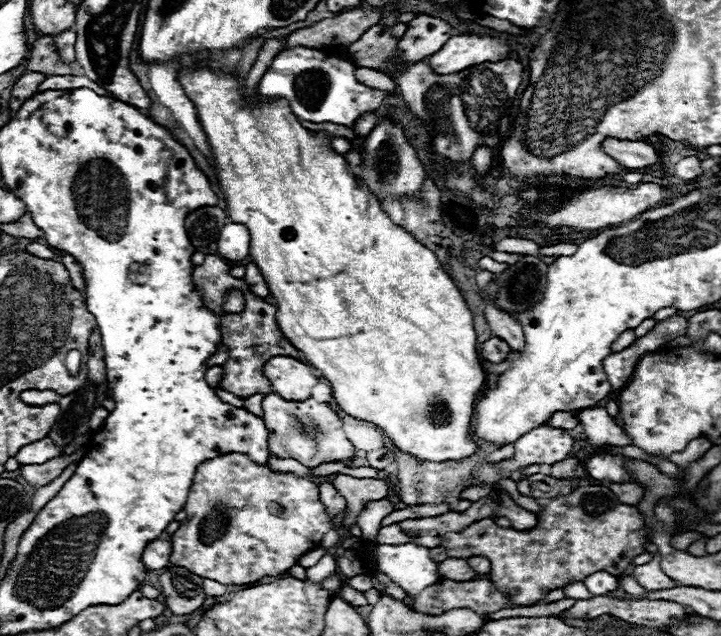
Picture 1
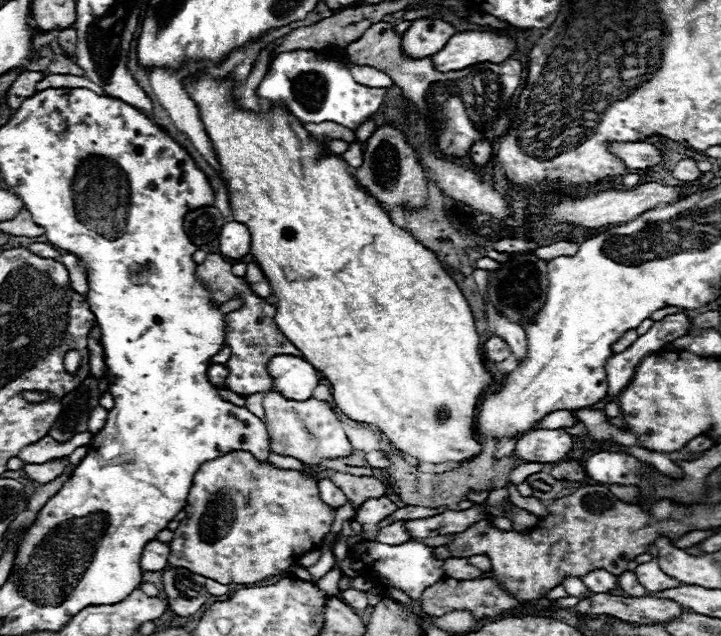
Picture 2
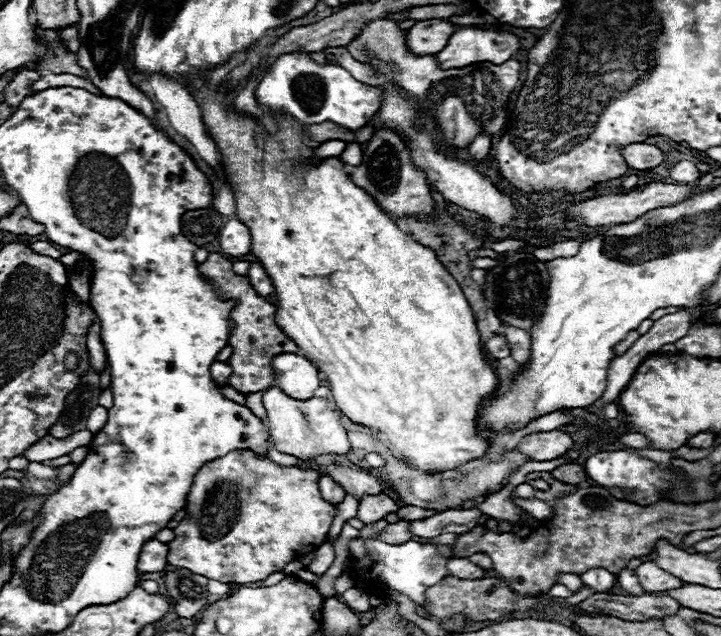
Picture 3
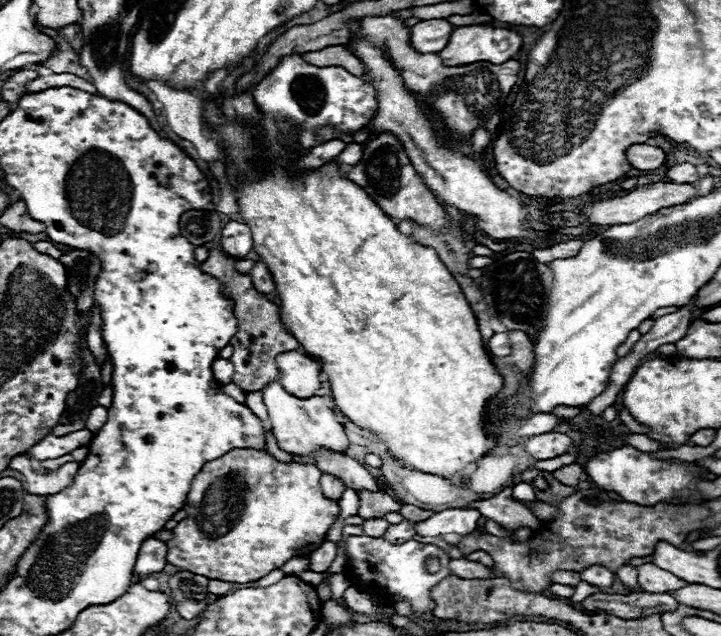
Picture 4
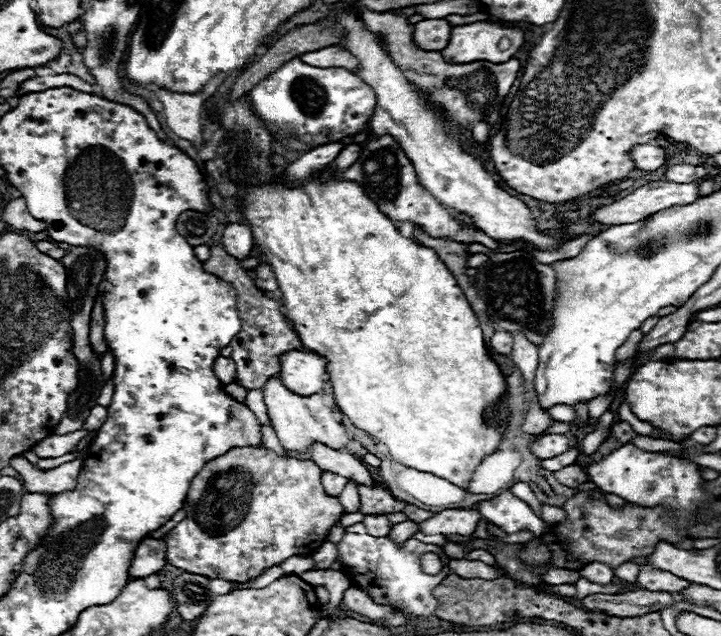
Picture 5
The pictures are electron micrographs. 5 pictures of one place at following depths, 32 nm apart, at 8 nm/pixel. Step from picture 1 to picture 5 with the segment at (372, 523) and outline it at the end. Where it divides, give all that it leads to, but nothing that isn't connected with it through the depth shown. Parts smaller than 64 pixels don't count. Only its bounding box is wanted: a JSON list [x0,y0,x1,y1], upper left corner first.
[358,482,408,514]

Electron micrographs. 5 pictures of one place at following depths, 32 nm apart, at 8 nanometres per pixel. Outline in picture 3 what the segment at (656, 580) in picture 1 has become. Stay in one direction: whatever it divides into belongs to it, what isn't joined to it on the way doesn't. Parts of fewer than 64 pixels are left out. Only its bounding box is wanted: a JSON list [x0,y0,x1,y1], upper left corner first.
[636,562,684,592]

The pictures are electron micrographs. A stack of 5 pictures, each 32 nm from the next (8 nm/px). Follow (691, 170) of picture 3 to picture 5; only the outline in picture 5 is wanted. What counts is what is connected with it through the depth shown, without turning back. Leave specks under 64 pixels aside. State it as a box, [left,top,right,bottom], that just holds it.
[664,164,698,184]

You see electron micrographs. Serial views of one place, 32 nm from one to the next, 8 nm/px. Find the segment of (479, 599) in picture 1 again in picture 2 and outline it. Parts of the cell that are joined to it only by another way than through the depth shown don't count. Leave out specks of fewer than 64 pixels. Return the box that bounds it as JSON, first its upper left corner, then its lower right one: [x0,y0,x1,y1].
[416,578,534,620]

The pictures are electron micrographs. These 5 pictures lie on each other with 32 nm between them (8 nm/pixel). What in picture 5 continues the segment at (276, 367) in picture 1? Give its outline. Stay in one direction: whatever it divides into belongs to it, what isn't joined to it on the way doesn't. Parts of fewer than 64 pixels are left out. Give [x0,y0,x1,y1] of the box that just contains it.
[280,350,326,396]

